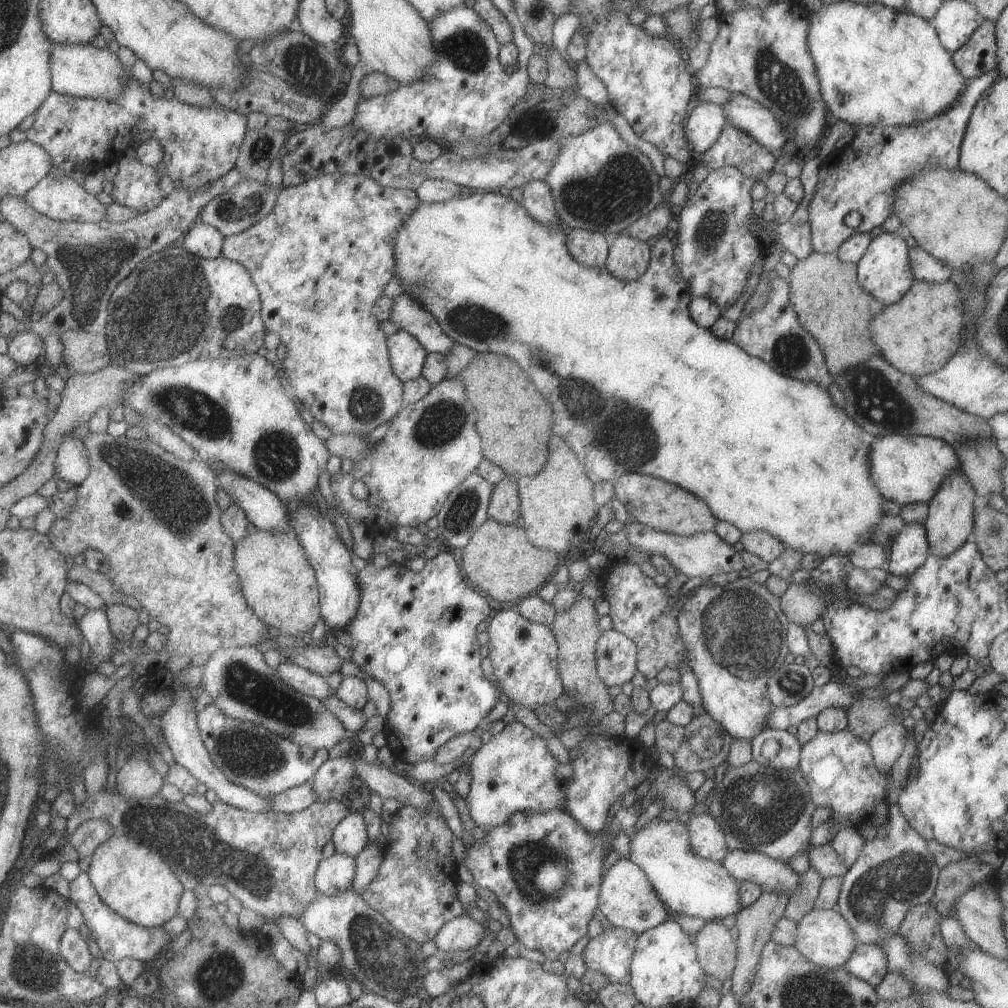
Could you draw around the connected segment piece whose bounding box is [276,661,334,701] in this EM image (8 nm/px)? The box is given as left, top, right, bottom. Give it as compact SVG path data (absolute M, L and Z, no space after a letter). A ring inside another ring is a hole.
M283 661L276 669L279 678L285 684L290 684L296 691L303 694L323 701L334 693L326 677L316 672L311 672L309 669L292 661Z

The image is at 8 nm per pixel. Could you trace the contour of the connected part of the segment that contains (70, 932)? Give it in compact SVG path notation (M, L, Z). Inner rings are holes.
M69 928L61 937L61 944L59 944L61 957L69 962L73 970L86 975L93 964L93 954L89 950L87 941L81 938L77 930Z

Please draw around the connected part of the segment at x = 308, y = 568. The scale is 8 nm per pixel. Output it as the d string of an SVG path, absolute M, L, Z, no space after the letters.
M252 529L247 538L236 542L235 566L245 598L254 613L268 626L274 626L280 634L293 636L300 642L306 632L312 632L315 624L322 619L319 582L316 570L309 562L309 554L299 538L293 534L283 532L269 532L268 530Z

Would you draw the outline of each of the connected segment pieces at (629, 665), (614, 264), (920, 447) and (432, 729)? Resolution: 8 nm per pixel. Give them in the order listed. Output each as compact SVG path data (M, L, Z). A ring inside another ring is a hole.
M603 631L596 642L595 656L597 674L607 687L622 686L635 674L635 643L627 636L623 636L620 631Z
M619 233L608 248L605 268L613 278L631 282L645 274L651 253L646 242Z
M889 434L878 436L869 450L869 472L873 486L879 490L883 499L895 501L901 505L911 503L929 504L933 494L939 490L939 484L953 470L962 470L961 462L950 444L930 436L901 436Z
M443 547L435 558L425 562L419 572L413 572L405 563L394 562L384 569L375 563L369 564L358 572L361 608L347 628L356 643L352 661L388 689L391 708L385 728L387 746L405 763L433 761L445 742L460 734L469 734L485 723L500 701L502 688L497 688L497 683L483 674L483 654L479 644L483 620L491 614L493 605L487 596L482 597L483 594L478 594L467 584L462 571L453 552Z

